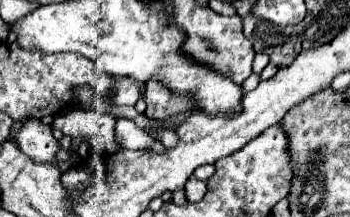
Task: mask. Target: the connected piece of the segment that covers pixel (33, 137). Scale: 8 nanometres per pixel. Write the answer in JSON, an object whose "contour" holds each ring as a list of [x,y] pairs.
{"contour":[[[37,118],[25,120],[17,140],[19,140],[19,150],[23,150],[23,154],[27,154],[33,162],[55,164],[59,142],[53,138],[51,128],[41,124],[41,120]]]}

